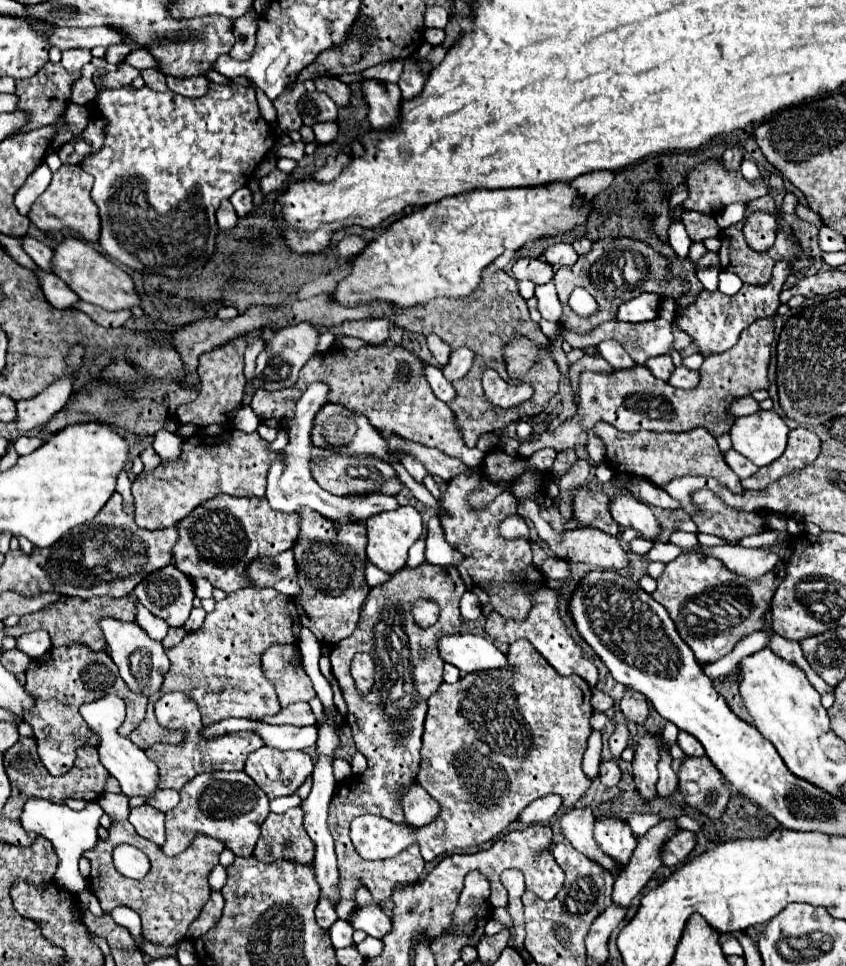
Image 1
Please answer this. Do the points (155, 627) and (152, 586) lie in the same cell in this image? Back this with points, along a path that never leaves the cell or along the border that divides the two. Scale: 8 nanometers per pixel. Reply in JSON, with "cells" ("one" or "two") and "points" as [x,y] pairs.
{"cells":"two","points":[[136,600],[143,607],[146,607],[155,617],[161,618],[169,627]]}

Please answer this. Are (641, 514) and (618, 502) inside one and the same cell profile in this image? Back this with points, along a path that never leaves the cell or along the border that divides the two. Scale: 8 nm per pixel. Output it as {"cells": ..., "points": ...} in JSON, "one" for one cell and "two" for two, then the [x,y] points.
{"cells":"one","points":[[630,507]]}

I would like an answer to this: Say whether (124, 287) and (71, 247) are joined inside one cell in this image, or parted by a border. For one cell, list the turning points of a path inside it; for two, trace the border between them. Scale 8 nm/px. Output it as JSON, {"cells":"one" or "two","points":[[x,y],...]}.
{"cells":"one","points":[[99,267]]}

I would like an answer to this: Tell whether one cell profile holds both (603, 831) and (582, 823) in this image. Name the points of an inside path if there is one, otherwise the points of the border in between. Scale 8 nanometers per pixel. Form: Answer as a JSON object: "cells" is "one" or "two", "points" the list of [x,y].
{"cells":"two","points":[[595,817],[593,837],[596,844],[606,856],[612,858],[614,864],[622,865],[623,867]]}

